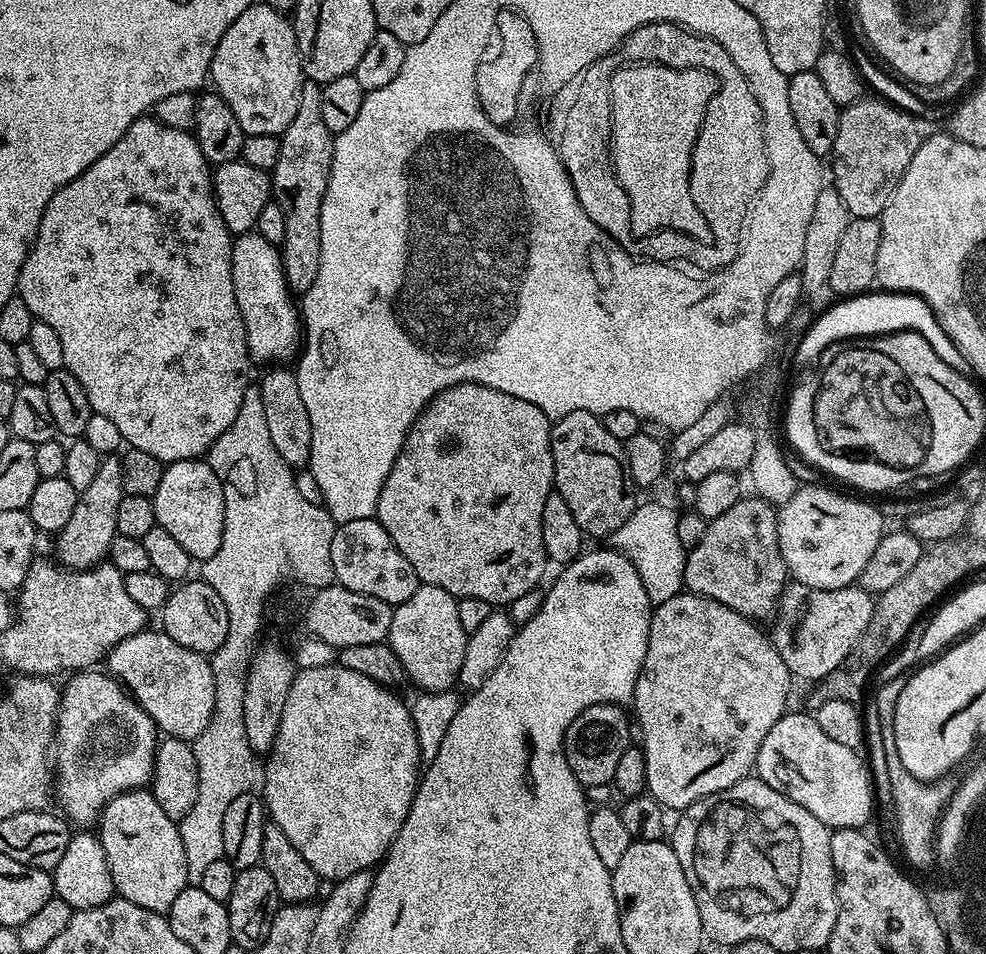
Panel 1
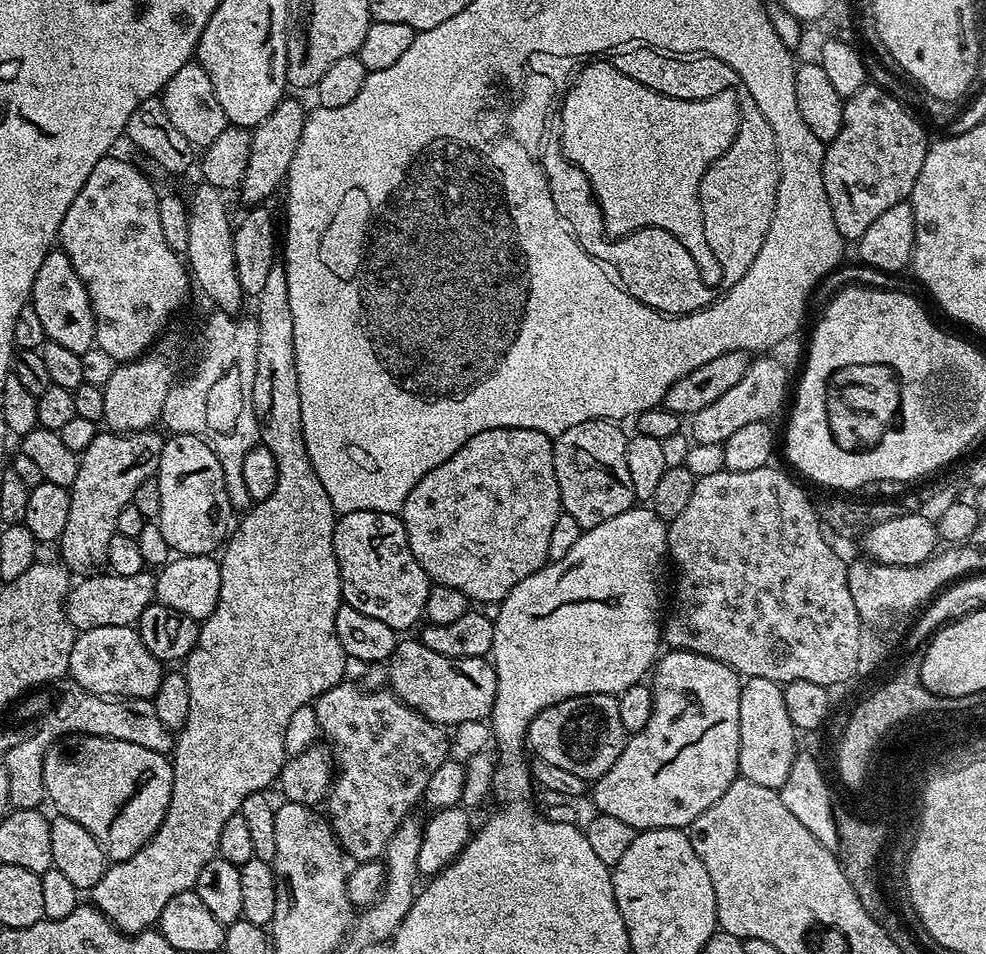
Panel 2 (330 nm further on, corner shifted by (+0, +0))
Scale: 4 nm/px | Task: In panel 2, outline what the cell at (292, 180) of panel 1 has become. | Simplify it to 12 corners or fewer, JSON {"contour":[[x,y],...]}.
{"contour":[[283,263],[252,405],[278,486],[219,557],[152,839],[91,903],[147,932],[345,679],[338,514]]}

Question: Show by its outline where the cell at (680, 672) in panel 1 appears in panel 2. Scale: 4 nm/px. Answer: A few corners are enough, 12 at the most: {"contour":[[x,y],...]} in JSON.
{"contour":[[668,650],[601,816],[687,829],[738,779],[742,677]]}

